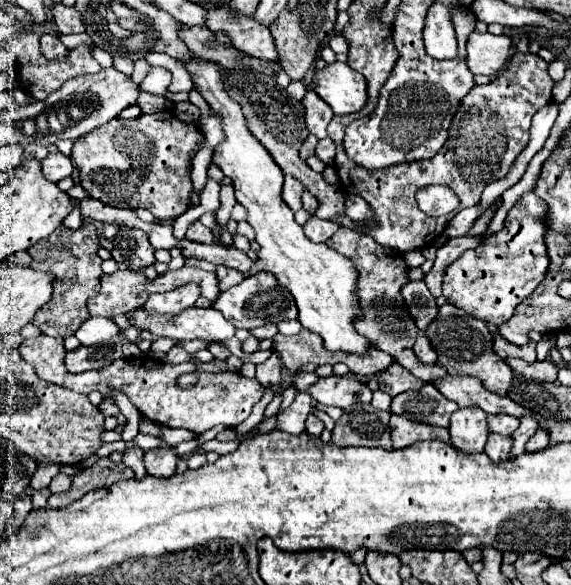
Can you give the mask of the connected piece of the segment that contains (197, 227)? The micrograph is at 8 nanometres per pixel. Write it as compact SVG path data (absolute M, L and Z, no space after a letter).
M195 221L195 223L187 229L185 239L193 239L193 241L197 241L197 243L215 243L211 229L207 229L205 225L201 225L199 221Z

